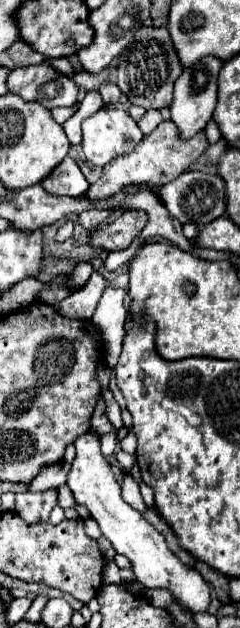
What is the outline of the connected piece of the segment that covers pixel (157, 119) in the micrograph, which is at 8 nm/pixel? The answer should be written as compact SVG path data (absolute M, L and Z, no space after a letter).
M148 109L148 111L144 113L144 117L138 121L138 127L142 129L144 135L148 135L148 133L152 133L162 121L164 121L164 119L162 119L162 115L160 115L158 109Z

